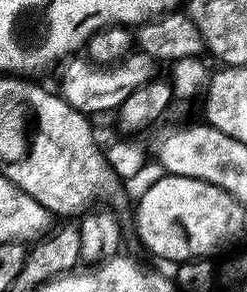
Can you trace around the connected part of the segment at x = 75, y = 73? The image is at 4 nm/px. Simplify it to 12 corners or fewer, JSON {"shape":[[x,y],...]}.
{"shape":[[140,50],[108,66],[69,58],[59,94],[90,118],[152,84],[158,61]]}

